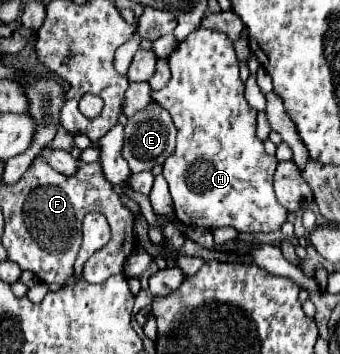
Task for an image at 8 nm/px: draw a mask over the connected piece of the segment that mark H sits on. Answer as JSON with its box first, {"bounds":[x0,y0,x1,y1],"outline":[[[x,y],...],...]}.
{"bounds":[151,30,287,232],"outline":[[[195,30],[169,56],[171,80],[163,90],[151,92],[153,100],[161,104],[173,118],[177,128],[177,146],[163,164],[163,176],[169,184],[175,216],[185,226],[219,228],[231,226],[237,232],[273,232],[287,222],[287,210],[273,194],[273,172],[277,158],[269,156],[263,142],[255,136],[257,112],[243,96],[243,82],[239,78],[239,62],[233,42],[217,30]]]}

